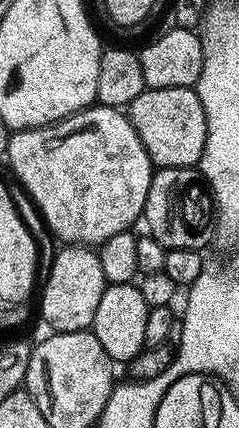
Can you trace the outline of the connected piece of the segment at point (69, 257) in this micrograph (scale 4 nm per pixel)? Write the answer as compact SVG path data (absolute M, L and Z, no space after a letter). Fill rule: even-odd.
M66 245L54 255L46 284L41 284L42 319L50 326L51 332L84 331L93 328L96 308L100 297L108 286L104 271L100 269L97 250L86 245Z

